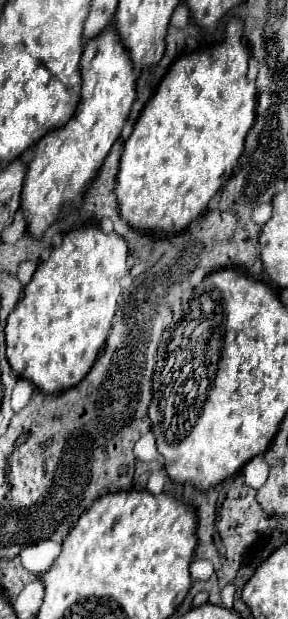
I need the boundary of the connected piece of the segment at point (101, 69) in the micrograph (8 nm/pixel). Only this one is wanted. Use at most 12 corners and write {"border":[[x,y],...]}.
{"border":[[113,26],[85,44],[81,102],[37,142],[21,210],[41,236],[83,192],[135,100]]}

